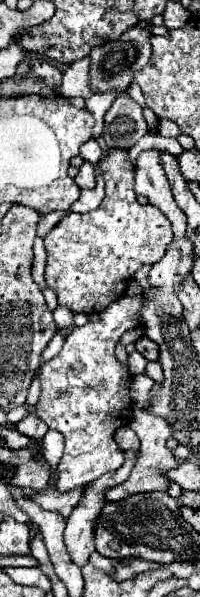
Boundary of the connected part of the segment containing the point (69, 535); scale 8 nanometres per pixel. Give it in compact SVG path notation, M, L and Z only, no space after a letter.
M126 452L124 456L126 456L126 460L120 470L114 470L112 474L104 474L102 478L98 478L96 482L92 482L86 488L84 502L80 502L80 506L76 506L76 510L70 514L70 518L66 522L66 530L64 530L66 552L70 554L72 562L80 568L90 560L90 554L94 552L92 522L96 522L96 514L100 514L100 506L104 506L104 502L106 502L104 490L122 484L130 476L130 470L136 462L136 454Z

